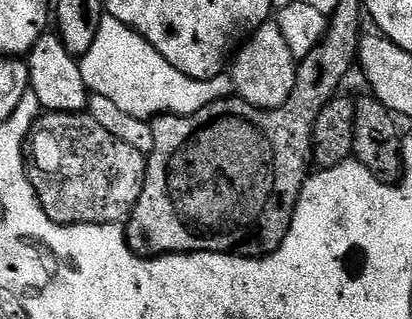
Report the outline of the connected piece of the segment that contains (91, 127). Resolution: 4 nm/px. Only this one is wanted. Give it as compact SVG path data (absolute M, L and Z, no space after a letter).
M50 111L41 114L30 132L30 163L30 178L46 217L64 227L83 223L123 224L142 193L148 168L147 158L138 153L138 149L118 141L118 137L102 129L94 117L78 112Z

